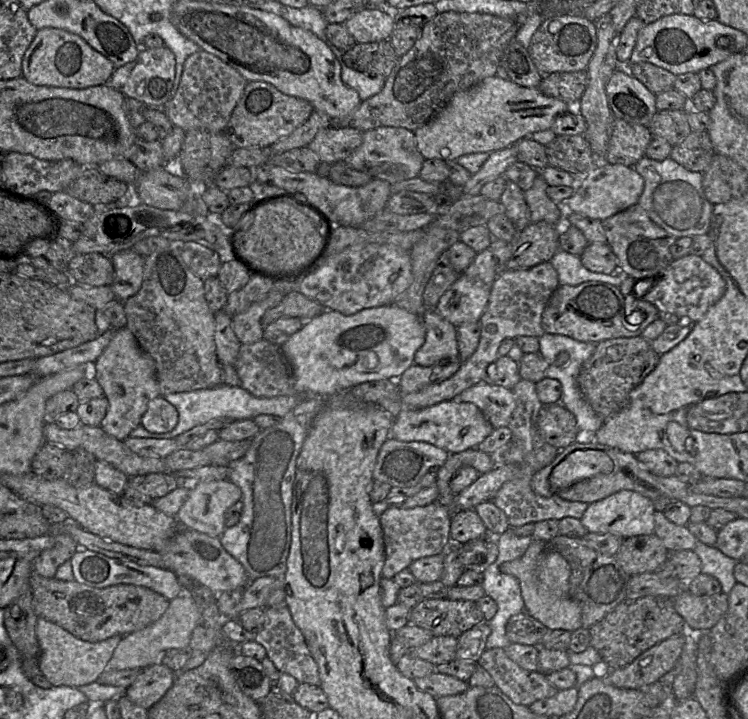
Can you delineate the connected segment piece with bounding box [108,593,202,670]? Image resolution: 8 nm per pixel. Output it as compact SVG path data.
M182 593L170 600L164 614L153 624L124 635L115 648L108 663L108 668L115 670L143 669L160 662L160 657L169 649L187 649L193 630L202 623L199 608L187 594Z

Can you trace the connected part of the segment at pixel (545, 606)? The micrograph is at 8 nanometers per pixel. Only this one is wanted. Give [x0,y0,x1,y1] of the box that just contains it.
[500,540,582,632]

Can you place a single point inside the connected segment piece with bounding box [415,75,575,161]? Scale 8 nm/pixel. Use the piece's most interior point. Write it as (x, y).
(494, 114)

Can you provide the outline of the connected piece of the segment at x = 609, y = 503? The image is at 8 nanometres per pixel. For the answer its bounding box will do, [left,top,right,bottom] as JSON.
[580,490,654,538]

